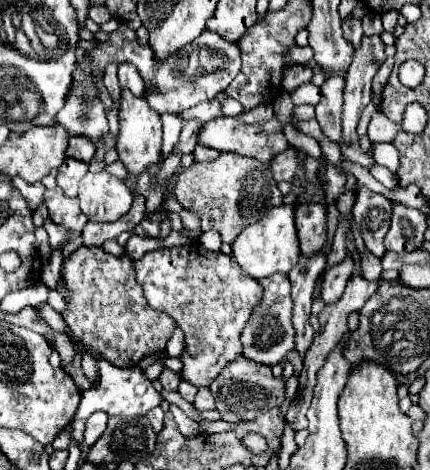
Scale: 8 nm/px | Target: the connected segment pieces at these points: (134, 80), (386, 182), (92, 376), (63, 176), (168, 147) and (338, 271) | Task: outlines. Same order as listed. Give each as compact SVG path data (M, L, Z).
M121 64L119 66L119 84L123 90L131 90L135 96L143 96L143 80L135 66L131 64Z
M374 164L370 169L370 173L386 188L394 189L398 185L395 174L390 171L386 171L383 166Z
M81 352L81 364L83 364L85 376L89 376L89 380L91 380L91 386L97 386L97 382L99 382L99 364L97 364L97 360L91 360L91 354Z
M67 158L61 168L59 168L59 174L57 174L57 184L59 188L69 196L69 198L75 198L77 196L77 184L79 180L87 174L87 164L85 162L79 162L79 160L73 160L73 158Z
M161 114L161 120L163 120L163 158L165 158L177 144L183 120L177 114Z
M347 252L347 256L343 258L343 262L335 264L333 268L329 268L323 274L323 290L321 290L321 298L325 300L325 304L333 304L341 298L349 278L353 274L353 254Z

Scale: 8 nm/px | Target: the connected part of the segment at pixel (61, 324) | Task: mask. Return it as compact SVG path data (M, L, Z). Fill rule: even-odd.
M41 304L41 306L37 306L37 310L39 310L39 314L43 316L43 320L45 320L45 322L55 330L55 332L67 332L65 320L63 320L61 314L55 312L49 304Z

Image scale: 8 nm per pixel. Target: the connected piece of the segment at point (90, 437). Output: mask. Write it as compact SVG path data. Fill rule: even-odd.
M91 414L87 418L87 424L85 424L85 444L87 446L93 446L93 442L97 442L97 438L103 434L107 426L107 414Z

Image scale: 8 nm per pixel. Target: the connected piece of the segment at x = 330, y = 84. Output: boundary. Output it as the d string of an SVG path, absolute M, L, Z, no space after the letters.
M325 80L321 86L321 104L315 106L317 122L329 140L339 142L341 138L341 106L343 106L345 80Z

